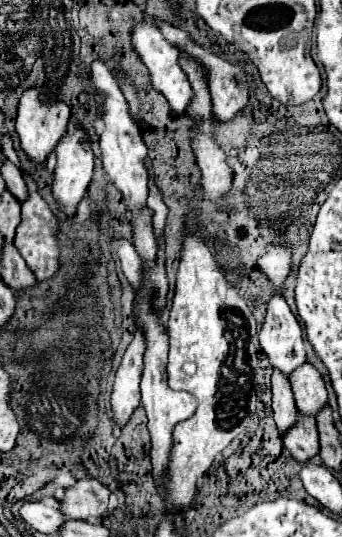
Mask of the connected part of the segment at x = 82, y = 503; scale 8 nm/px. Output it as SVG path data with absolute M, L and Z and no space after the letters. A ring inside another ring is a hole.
M92 478L76 480L74 486L64 488L62 498L58 500L62 506L62 514L74 520L102 518L108 512L108 488Z

